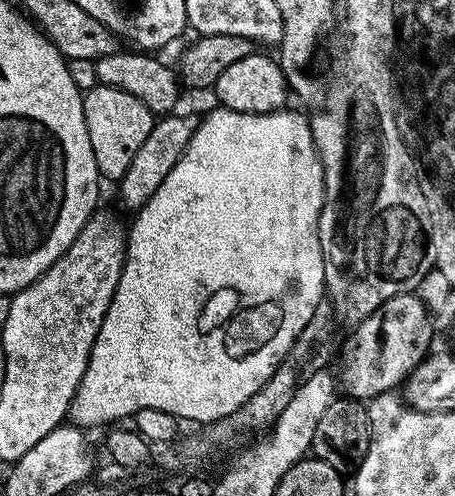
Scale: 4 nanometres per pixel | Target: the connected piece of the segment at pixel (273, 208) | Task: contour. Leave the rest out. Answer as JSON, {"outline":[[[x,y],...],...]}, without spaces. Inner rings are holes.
{"outline":[[[215,107],[215,110],[206,118],[200,120],[197,131],[193,135],[193,139],[189,143],[189,147],[181,155],[181,159],[177,163],[177,167],[173,167],[173,171],[169,171],[169,175],[165,175],[165,183],[161,183],[161,187],[157,187],[157,191],[153,191],[151,198],[145,202],[143,208],[138,210],[135,222],[130,222],[129,232],[127,234],[127,258],[123,264],[121,271],[121,279],[117,283],[117,291],[113,291],[113,299],[109,303],[109,311],[105,311],[103,322],[101,323],[101,331],[97,331],[97,339],[93,343],[93,351],[89,355],[89,363],[85,367],[85,375],[81,379],[81,383],[75,392],[75,398],[71,404],[69,421],[72,425],[78,425],[84,430],[91,431],[94,425],[106,426],[108,423],[119,423],[122,417],[127,419],[134,418],[136,413],[142,409],[160,409],[161,411],[169,411],[176,419],[187,421],[204,421],[210,423],[219,421],[222,417],[228,417],[233,411],[241,408],[246,401],[258,391],[263,384],[270,379],[273,371],[279,366],[279,361],[287,354],[289,347],[293,347],[293,339],[295,335],[301,331],[304,320],[309,315],[313,315],[313,311],[318,307],[320,301],[325,297],[325,278],[323,275],[323,256],[321,255],[321,243],[319,242],[319,212],[323,206],[323,168],[321,167],[321,159],[319,153],[315,149],[313,143],[313,135],[311,134],[310,120],[299,113],[287,113],[288,111],[280,111],[277,113],[238,113],[232,109],[224,109]]]}

